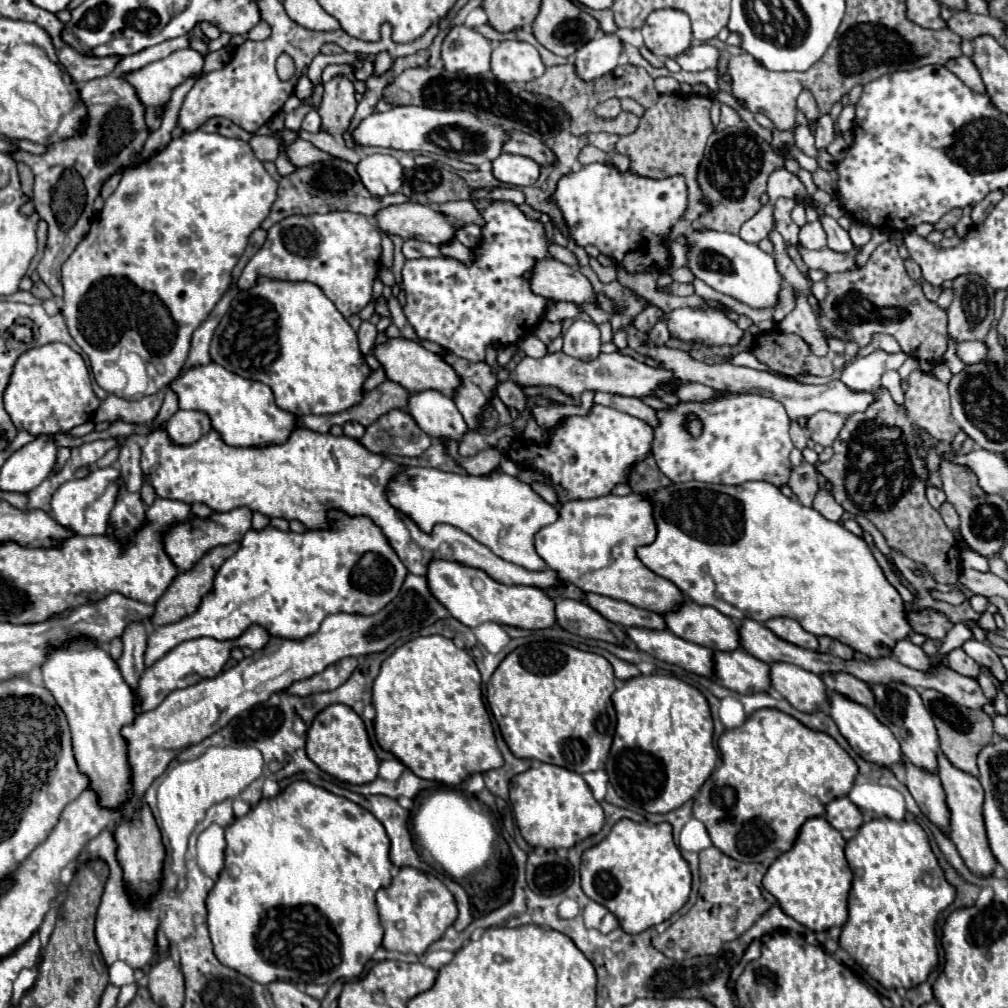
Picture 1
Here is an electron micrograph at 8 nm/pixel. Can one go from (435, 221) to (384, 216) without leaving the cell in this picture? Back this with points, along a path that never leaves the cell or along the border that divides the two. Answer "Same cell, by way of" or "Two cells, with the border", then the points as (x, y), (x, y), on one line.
Same cell, by way of (409, 215)

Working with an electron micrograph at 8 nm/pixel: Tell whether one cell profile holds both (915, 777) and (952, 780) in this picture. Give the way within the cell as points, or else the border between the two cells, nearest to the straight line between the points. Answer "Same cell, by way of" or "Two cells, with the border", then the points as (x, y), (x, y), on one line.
Two cells, with the border (937, 774), (940, 778), (941, 786), (943, 786), (944, 788), (945, 802), (948, 804), (949, 809), (948, 835)

